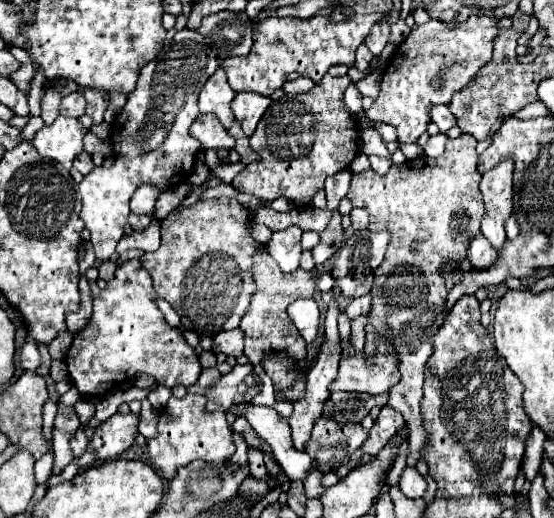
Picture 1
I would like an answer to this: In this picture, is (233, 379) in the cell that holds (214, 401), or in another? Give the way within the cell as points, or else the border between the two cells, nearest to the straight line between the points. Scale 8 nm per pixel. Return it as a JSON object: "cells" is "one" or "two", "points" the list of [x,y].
{"cells":"one","points":[[219,387]]}

